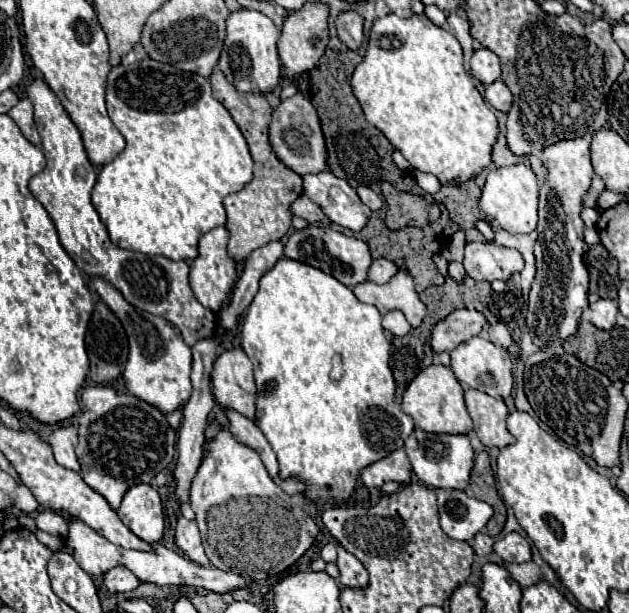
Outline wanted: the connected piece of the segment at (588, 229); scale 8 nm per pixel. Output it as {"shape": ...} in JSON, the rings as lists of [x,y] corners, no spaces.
{"shape":[[[587,218],[587,222],[585,222],[585,242],[591,246],[591,244],[599,244],[601,240],[599,240],[599,234],[597,234],[597,228],[595,228],[595,222],[597,218]]]}

